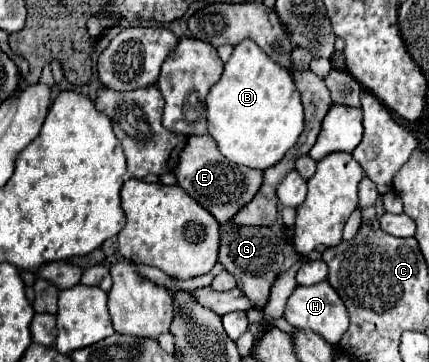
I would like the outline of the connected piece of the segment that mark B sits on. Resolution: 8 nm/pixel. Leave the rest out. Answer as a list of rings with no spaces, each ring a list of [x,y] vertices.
[[[243,40],[237,44],[219,82],[207,94],[207,132],[227,160],[255,170],[275,166],[303,132],[303,106],[291,74],[277,66],[263,50],[259,50],[259,46],[255,46],[255,42]]]

